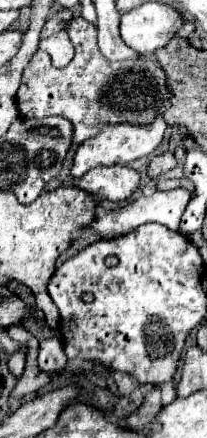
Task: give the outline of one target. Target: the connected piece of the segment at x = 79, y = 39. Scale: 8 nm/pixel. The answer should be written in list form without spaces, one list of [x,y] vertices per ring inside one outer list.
[[[82,16],[72,18],[68,36],[76,54],[66,68],[54,68],[50,56],[42,50],[36,50],[24,68],[22,84],[16,94],[20,116],[46,118],[58,114],[70,120],[74,126],[74,144],[78,146],[86,138],[96,136],[102,124],[150,124],[156,114],[164,112],[170,92],[166,90],[166,74],[154,56],[130,58],[124,62],[106,60],[96,46],[96,26]]]

